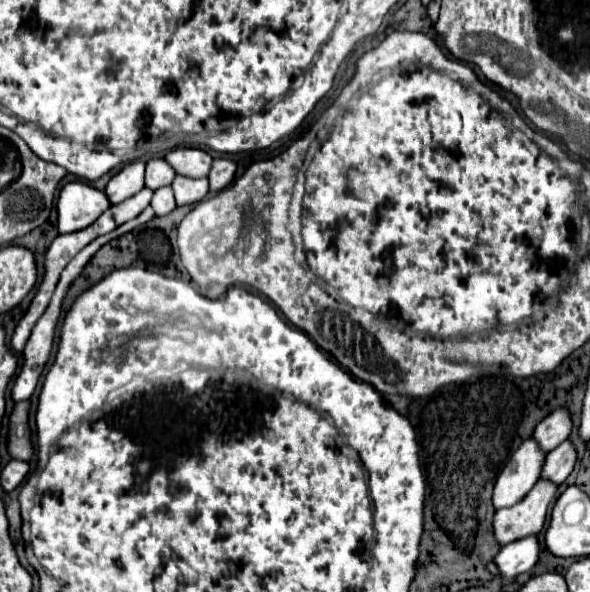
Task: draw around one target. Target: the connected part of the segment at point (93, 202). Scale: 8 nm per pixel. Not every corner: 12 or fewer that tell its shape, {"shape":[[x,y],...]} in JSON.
{"shape":[[83,181],[57,201],[59,233],[89,227],[111,203]]}

